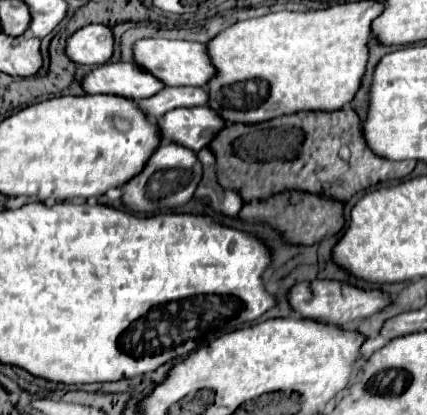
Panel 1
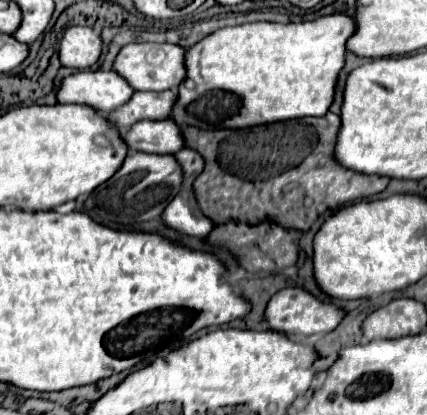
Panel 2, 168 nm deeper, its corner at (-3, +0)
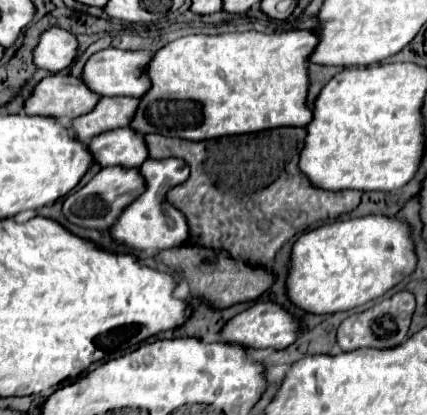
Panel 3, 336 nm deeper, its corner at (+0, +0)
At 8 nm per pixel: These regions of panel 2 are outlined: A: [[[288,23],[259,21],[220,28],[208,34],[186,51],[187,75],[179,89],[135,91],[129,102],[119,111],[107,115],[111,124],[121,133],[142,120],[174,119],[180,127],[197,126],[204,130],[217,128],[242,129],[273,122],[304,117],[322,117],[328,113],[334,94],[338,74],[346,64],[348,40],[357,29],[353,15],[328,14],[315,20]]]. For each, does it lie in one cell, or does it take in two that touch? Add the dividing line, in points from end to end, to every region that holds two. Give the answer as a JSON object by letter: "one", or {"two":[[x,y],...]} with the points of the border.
{"A":{"two":[[177,89],[175,105],[170,116]]}}

